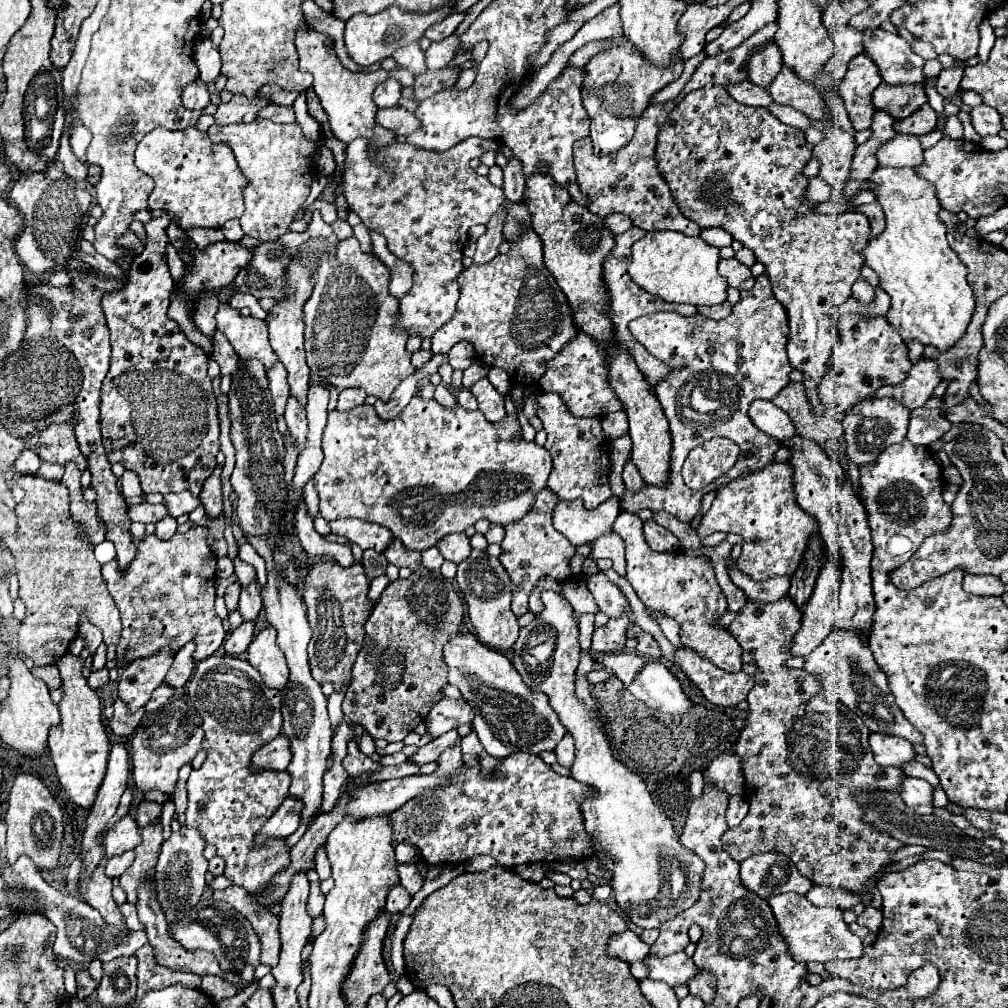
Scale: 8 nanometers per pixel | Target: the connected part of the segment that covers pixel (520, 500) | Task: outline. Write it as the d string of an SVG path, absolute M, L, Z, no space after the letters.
M423 378L419 382L416 396L392 420L380 420L374 414L374 408L368 404L356 406L356 408L346 410L346 412L334 410L328 414L328 424L326 424L324 438L322 438L324 462L318 470L318 474L314 476L314 486L316 486L318 496L320 496L320 516L324 520L330 522L330 520L340 520L340 518L360 518L366 522L374 522L374 524L386 526L398 540L402 540L402 544L406 548L422 552L426 548L436 546L438 538L444 538L446 534L452 534L452 532L464 532L468 526L474 526L480 518L488 518L492 524L502 522L502 526L504 526L504 522L514 522L514 518L522 518L522 514L526 514L526 510L530 510L530 502L534 500L534 494L538 494L538 490L546 488L546 480L548 480L550 470L552 470L550 454L542 446L538 446L536 442L516 440L514 438L516 436L516 424L520 424L520 422L518 422L518 418L514 418L510 414L506 418L502 418L500 422L488 422L480 410L464 410L458 406L456 408L442 408L434 400L422 400L419 396L419 389L426 384L430 384L430 378Z

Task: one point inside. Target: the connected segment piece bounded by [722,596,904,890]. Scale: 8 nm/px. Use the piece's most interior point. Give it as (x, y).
(803, 759)

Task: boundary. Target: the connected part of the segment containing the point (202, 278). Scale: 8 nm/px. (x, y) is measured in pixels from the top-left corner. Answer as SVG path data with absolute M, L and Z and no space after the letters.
M228 240L210 244L210 246L204 248L204 250L198 250L198 248L196 248L196 250L190 250L194 262L192 262L190 266L186 266L184 278L176 284L176 290L174 290L172 296L170 296L168 316L170 316L174 322L178 322L180 330L186 334L186 338L190 338L190 342L194 342L196 346L200 346L208 356L212 356L212 340L210 340L206 334L202 334L202 332L196 328L194 320L192 320L194 302L196 302L196 298L204 292L204 288L206 288L206 292L208 292L208 290L218 292L218 290L222 290L224 286L228 286L228 284L236 278L236 274L246 266L246 262L250 262L250 252L252 252L250 248L242 248L242 246L238 246L238 244L234 244L234 242L228 242Z

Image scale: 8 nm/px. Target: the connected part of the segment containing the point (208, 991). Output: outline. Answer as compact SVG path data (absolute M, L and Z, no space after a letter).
M211 974L202 977L200 990L216 1003L237 994L235 986Z

